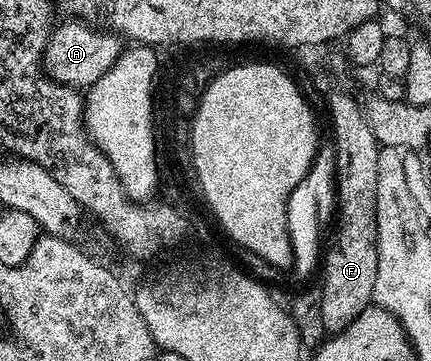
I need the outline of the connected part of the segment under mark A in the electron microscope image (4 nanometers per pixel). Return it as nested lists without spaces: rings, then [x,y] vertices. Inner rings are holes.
[[[66,19],[66,22],[55,24],[46,49],[42,52],[42,67],[45,76],[51,81],[62,85],[71,85],[73,89],[81,90],[88,87],[116,63],[124,48],[123,38],[116,33],[103,31],[87,22],[77,19]]]

